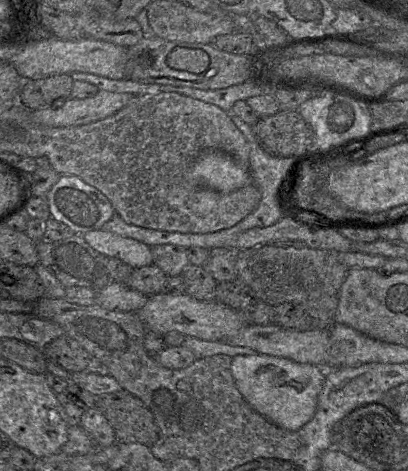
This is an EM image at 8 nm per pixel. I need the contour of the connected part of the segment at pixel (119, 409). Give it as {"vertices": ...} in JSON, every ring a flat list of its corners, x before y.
{"vertices":[[129,391,101,396,99,408,112,426,119,444,152,446,160,441,159,427,152,411]]}

